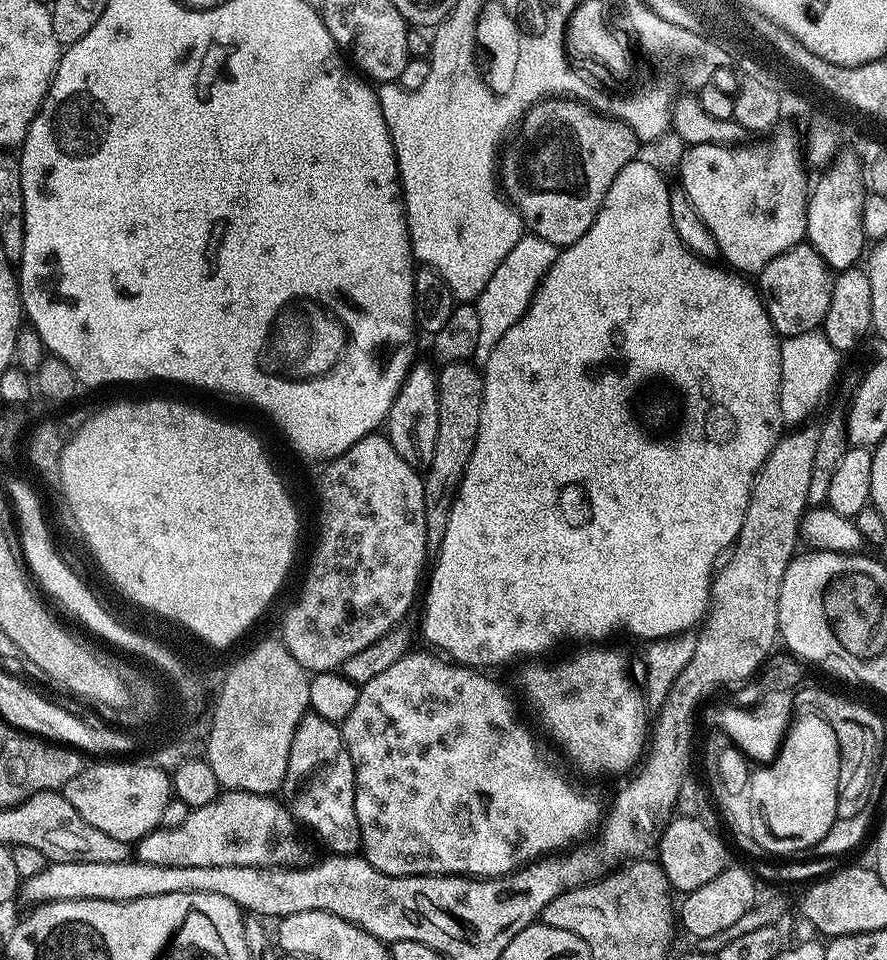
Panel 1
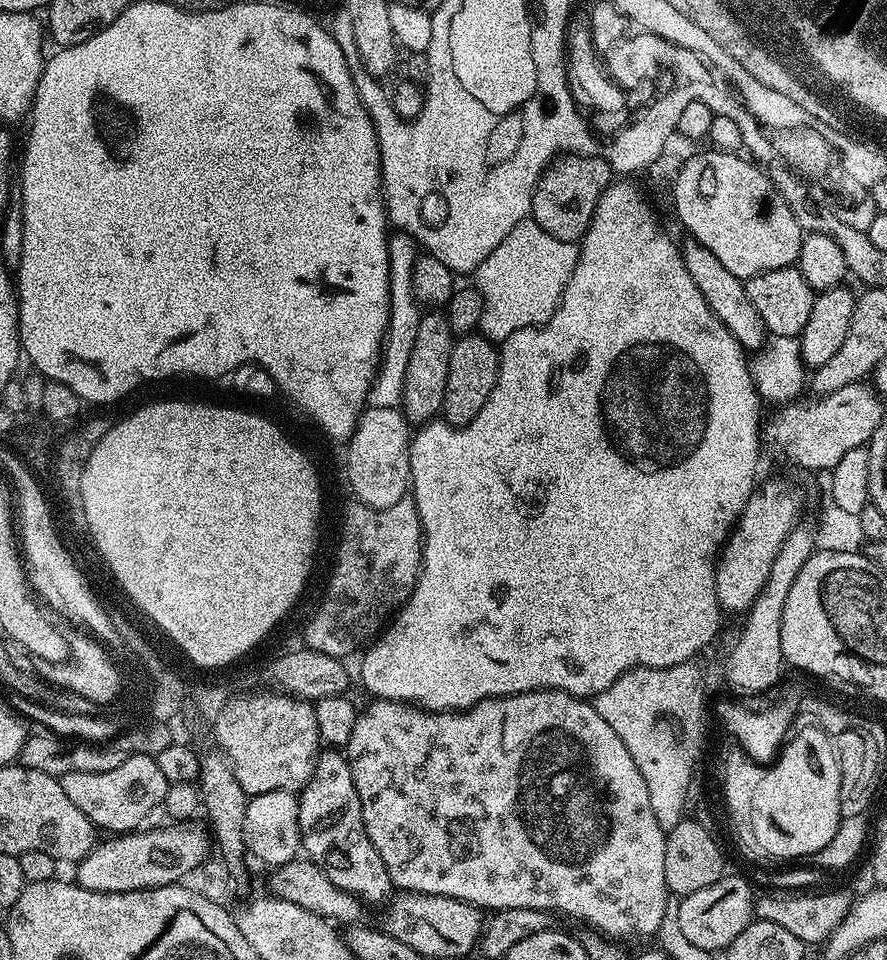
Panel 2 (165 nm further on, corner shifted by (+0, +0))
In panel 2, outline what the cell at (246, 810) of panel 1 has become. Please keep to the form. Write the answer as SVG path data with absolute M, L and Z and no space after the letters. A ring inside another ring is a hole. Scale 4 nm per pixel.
M168 822L165 828L145 827L101 839L90 854L75 865L75 883L91 892L141 892L177 883L187 872L207 861L204 859L208 856L210 832L203 823L196 823Z

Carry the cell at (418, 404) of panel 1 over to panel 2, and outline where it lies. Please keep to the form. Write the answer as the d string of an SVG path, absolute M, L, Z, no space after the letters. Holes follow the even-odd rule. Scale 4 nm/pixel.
M430 310L421 315L416 338L414 338L414 348L406 367L400 403L404 417L409 423L418 426L435 419L441 413L450 368L450 354L453 352L455 341L455 335L445 313Z

